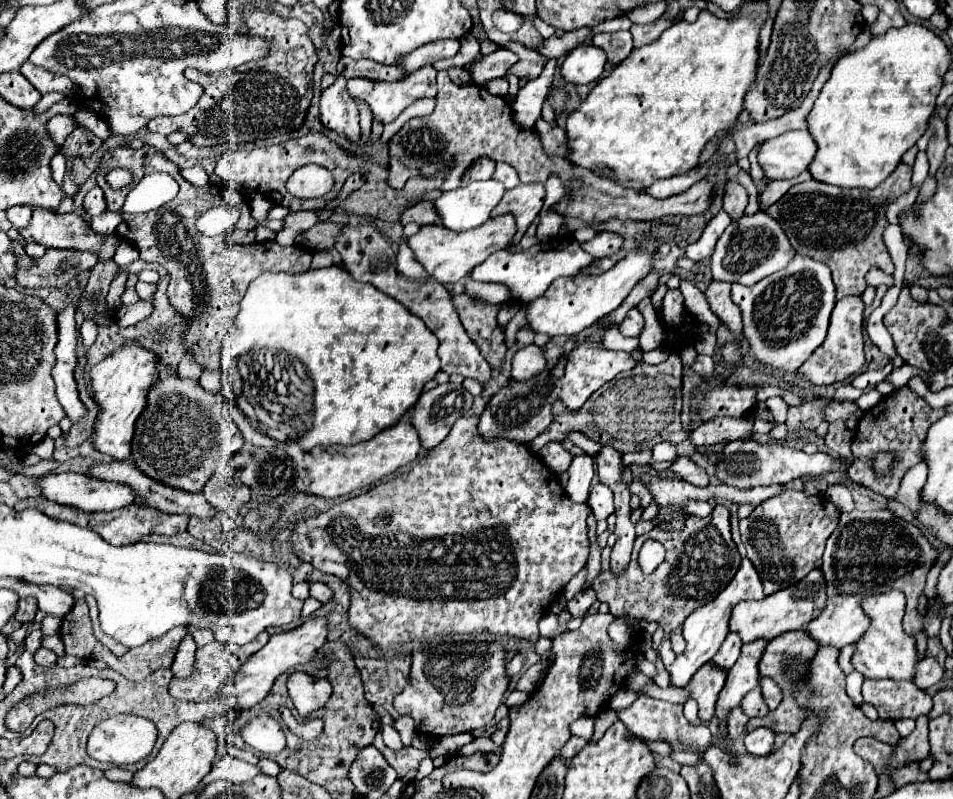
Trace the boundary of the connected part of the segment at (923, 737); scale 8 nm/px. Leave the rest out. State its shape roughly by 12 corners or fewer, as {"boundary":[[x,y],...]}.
{"boundary":[[928,715],[916,719],[916,729],[902,737],[896,763],[922,761],[930,753]]}

